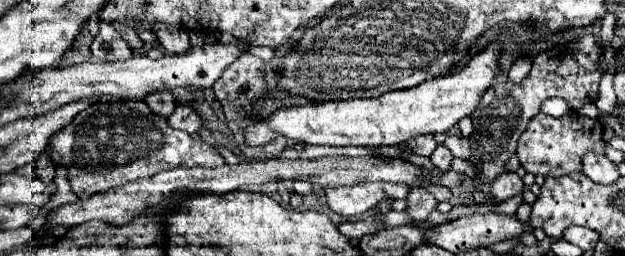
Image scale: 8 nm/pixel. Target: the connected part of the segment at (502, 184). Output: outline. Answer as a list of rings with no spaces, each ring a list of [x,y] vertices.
[[[502,173],[497,180],[493,180],[491,190],[493,190],[493,198],[503,202],[507,198],[513,198],[513,196],[521,194],[523,192],[523,182],[516,173]]]

